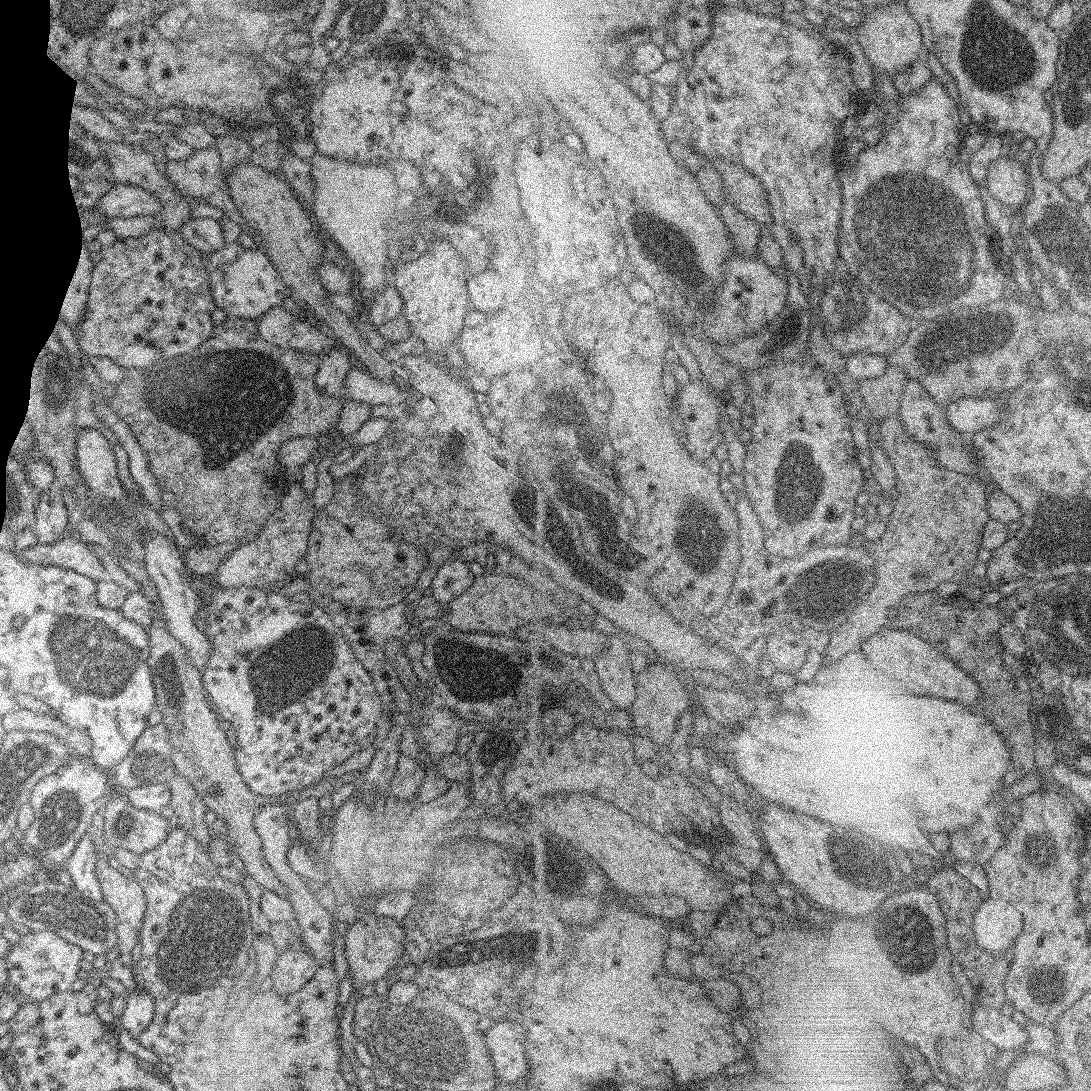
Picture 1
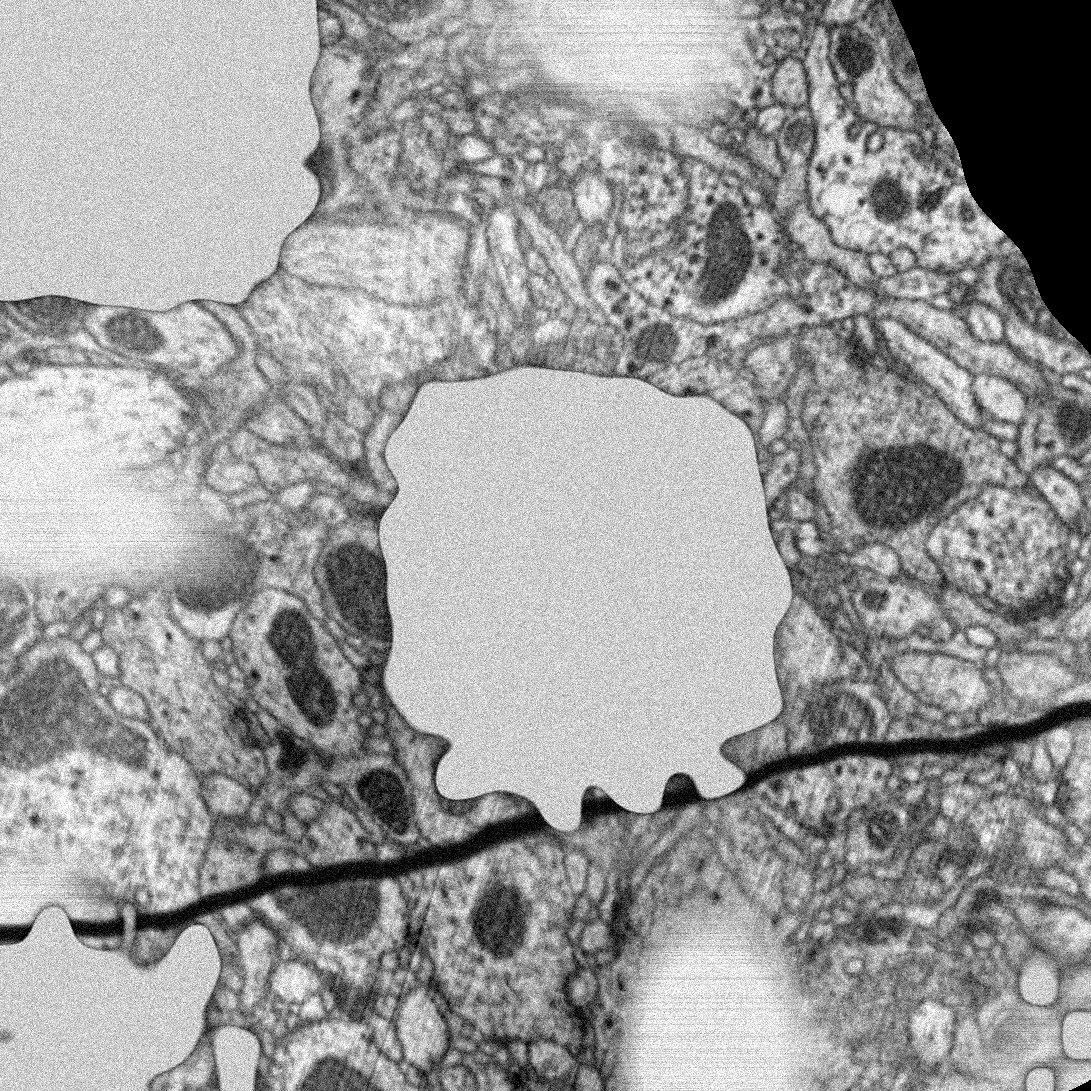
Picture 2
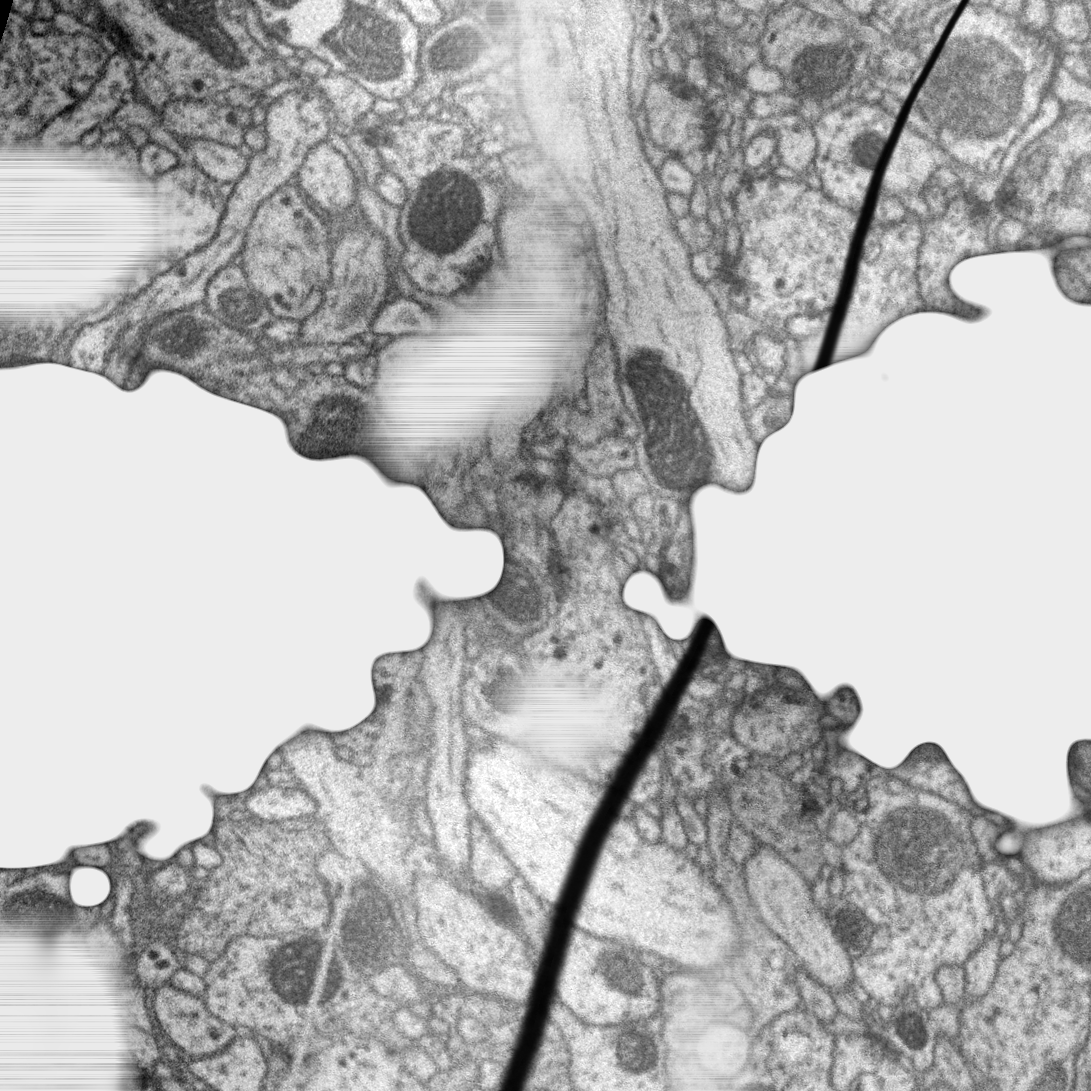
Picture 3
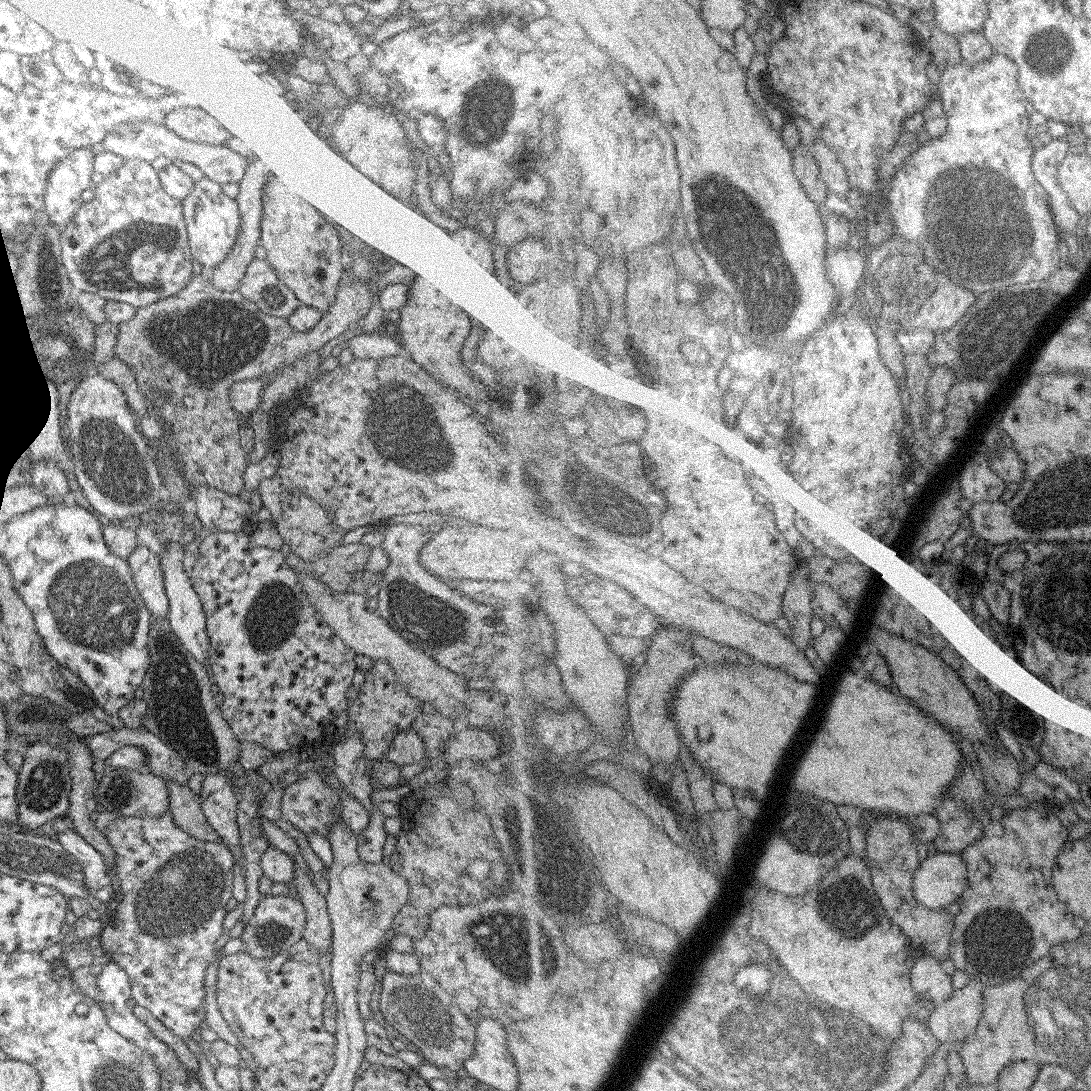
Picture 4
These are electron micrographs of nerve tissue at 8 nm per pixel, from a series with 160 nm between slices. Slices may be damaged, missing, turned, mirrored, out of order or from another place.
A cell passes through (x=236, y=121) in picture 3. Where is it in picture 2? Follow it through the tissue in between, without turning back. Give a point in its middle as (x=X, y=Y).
(x=1031, y=677)

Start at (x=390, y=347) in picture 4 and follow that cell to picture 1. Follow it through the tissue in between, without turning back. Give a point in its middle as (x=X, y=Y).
(x=360, y=386)

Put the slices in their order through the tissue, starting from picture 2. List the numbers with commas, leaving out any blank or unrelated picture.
2, 1, 4, 3

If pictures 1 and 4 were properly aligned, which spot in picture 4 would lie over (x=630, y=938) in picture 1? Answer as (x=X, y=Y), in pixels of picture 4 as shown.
(x=624, y=965)

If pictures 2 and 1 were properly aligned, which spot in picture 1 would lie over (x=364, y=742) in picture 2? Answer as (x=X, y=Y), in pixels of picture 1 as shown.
(x=777, y=404)

